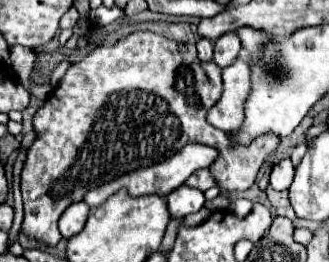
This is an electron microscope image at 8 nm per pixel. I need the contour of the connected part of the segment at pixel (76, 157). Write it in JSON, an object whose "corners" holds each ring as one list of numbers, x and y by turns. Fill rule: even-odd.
{"corners":[[134,31,114,45,96,47,84,61,70,65,60,85,48,95,42,107,34,113,32,127,36,133,28,149,26,163,20,175,20,191,24,199,22,229,46,245,56,245,62,235,56,229,58,219,66,207,112,179,130,171,162,163,176,155,186,143,204,143,218,151,210,173,222,191,246,191,260,171,260,167,278,149,280,137,264,133,250,145,236,145,232,137,206,121,208,111,222,95,222,69,214,61,200,61,194,45,176,43,154,31]]}

